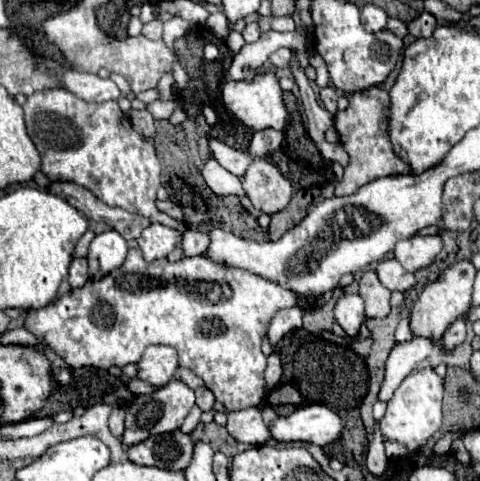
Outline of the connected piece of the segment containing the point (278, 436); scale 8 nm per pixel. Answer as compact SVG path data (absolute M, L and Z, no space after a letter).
M312 404L300 406L290 416L278 416L270 426L270 438L278 442L310 442L316 446L326 446L334 442L344 424L336 412L326 406Z

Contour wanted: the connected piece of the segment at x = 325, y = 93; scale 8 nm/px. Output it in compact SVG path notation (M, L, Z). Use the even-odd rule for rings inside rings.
M326 86L326 88L320 90L320 100L322 100L324 108L326 108L330 114L336 112L336 100L338 100L338 96L336 96L336 90L334 90L332 86Z

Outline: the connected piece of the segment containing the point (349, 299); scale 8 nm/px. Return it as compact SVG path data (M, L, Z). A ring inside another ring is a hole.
M340 294L334 304L334 318L348 336L356 336L364 320L364 300L358 294Z

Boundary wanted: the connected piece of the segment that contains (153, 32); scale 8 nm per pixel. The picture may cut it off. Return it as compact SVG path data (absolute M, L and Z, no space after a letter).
M154 18L154 20L146 22L146 24L144 24L144 28L142 28L142 34L144 34L146 38L152 38L152 40L162 38L162 22L160 22L158 18Z

